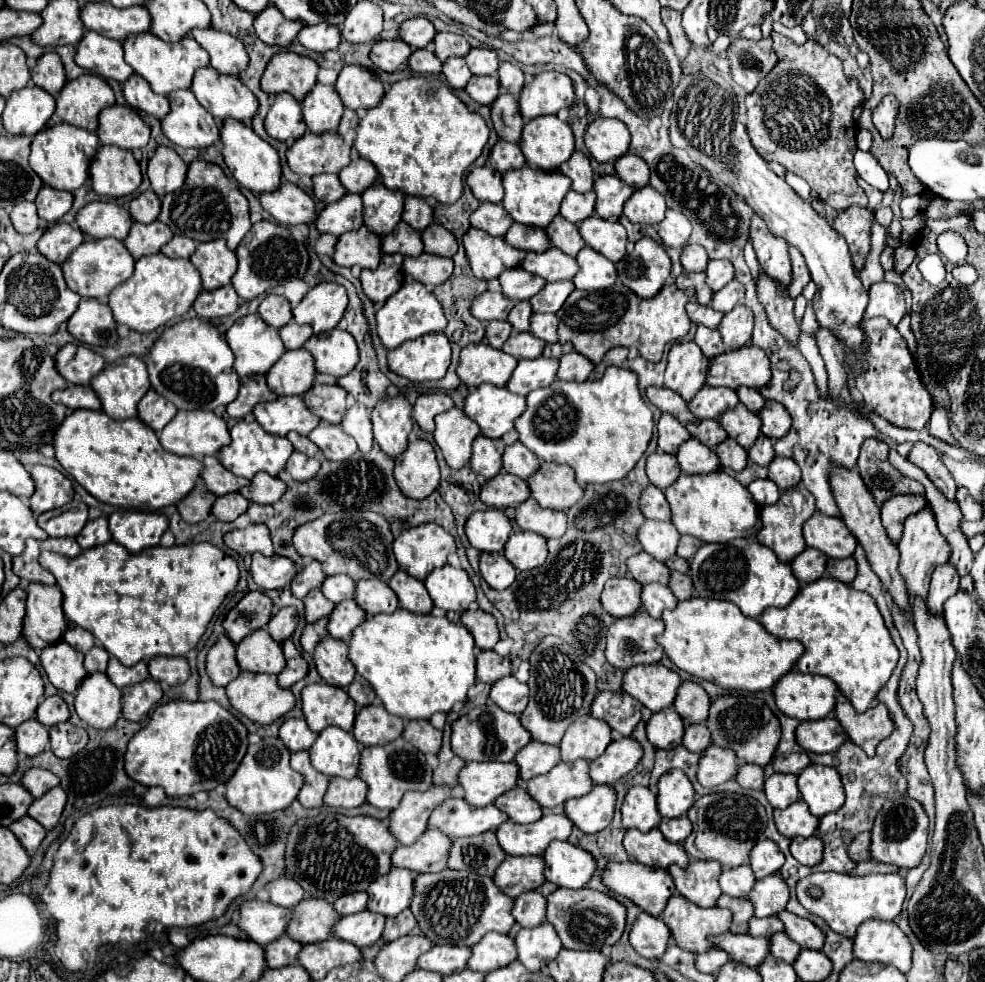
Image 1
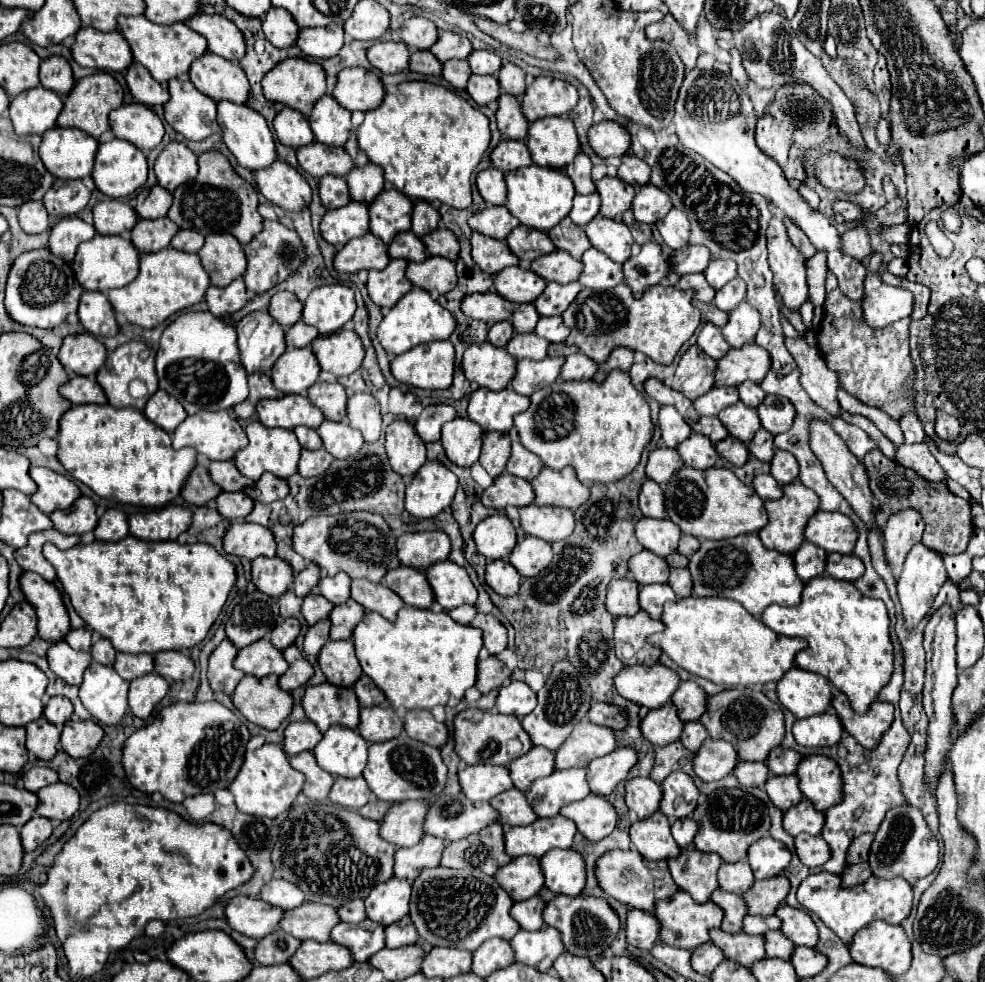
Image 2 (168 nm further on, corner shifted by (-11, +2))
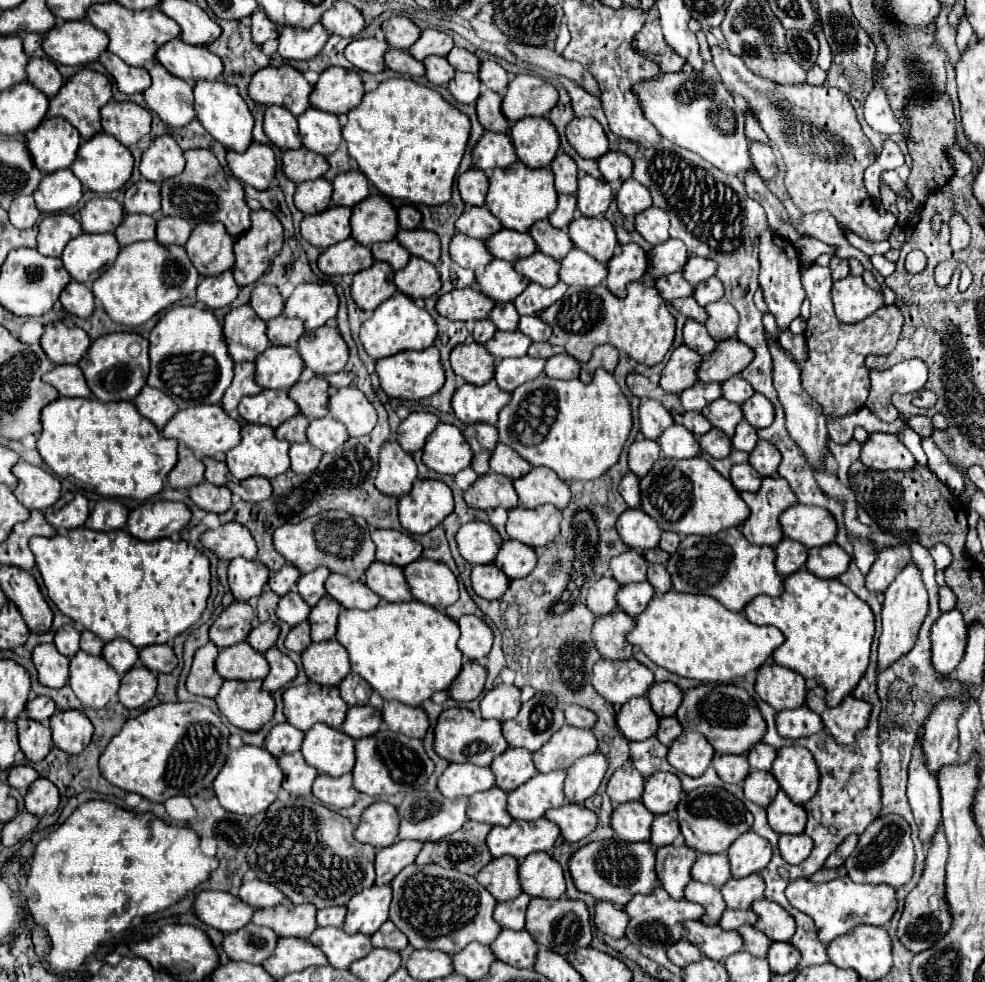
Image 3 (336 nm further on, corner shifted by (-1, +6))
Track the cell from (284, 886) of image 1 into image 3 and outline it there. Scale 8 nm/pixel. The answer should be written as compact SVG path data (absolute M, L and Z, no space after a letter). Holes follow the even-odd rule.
M262 880L244 882L238 896L240 896L240 900L248 902L254 908L278 906L284 900L284 894L276 886L270 886L268 882L262 882Z

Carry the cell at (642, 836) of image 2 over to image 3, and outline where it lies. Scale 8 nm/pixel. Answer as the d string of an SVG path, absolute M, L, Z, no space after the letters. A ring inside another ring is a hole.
M642 802L618 804L612 812L612 830L626 842L648 842L654 814Z

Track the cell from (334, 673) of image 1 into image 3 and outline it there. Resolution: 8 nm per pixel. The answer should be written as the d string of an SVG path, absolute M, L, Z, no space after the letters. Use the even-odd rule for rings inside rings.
M336 640L312 642L302 652L302 664L306 676L322 686L340 686L340 682L350 672L350 658L346 648Z

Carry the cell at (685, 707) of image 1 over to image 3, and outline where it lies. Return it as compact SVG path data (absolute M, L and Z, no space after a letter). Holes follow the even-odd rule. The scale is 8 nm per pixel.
M656 682L648 690L648 700L660 718L674 716L682 704L682 690L674 682Z

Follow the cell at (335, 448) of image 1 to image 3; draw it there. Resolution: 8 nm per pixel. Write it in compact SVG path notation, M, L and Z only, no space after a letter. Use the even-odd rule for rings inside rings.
M326 416L322 420L312 420L308 426L308 442L312 446L318 446L322 452L334 452L340 448L348 438L346 426L342 426L338 420Z

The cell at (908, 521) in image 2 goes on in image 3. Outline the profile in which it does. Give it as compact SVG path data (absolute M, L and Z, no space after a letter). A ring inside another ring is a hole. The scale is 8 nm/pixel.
M906 544L898 546L884 546L876 562L872 564L868 576L866 576L866 588L872 592L884 592L890 582L896 578L896 574L910 562L910 548Z

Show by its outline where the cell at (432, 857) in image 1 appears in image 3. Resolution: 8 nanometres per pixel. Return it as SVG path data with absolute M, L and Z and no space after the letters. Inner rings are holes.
M398 840L392 846L386 846L376 852L376 884L390 884L394 876L412 864L422 850L422 842L410 842L410 840Z

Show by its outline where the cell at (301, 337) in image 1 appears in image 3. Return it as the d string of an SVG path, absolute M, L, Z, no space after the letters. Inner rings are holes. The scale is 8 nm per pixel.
M284 314L268 322L268 338L272 344L286 344L296 346L298 338L304 334L302 320L286 318Z

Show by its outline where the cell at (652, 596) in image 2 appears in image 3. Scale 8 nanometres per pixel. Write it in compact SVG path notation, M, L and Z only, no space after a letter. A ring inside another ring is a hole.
M648 582L626 584L618 590L618 606L630 616L638 616L642 610L646 610L652 596L654 588Z

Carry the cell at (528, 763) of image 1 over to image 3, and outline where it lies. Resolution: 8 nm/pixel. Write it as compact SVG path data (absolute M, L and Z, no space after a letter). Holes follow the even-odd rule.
M508 748L504 754L494 758L490 768L496 776L496 786L504 792L512 792L536 774L532 754L522 748Z

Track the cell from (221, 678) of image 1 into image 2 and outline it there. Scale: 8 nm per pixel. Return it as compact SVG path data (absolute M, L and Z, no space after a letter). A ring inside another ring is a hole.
M222 640L216 650L210 654L210 666L208 666L208 682L214 692L232 694L236 684L242 680L240 670L232 666L232 660L236 658L238 648L232 646L232 642Z

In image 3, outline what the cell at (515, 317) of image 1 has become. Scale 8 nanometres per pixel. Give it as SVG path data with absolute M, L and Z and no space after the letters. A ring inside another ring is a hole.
M496 304L492 314L490 314L490 320L496 324L498 330L518 330L518 320L520 320L520 314L516 312L514 304Z

